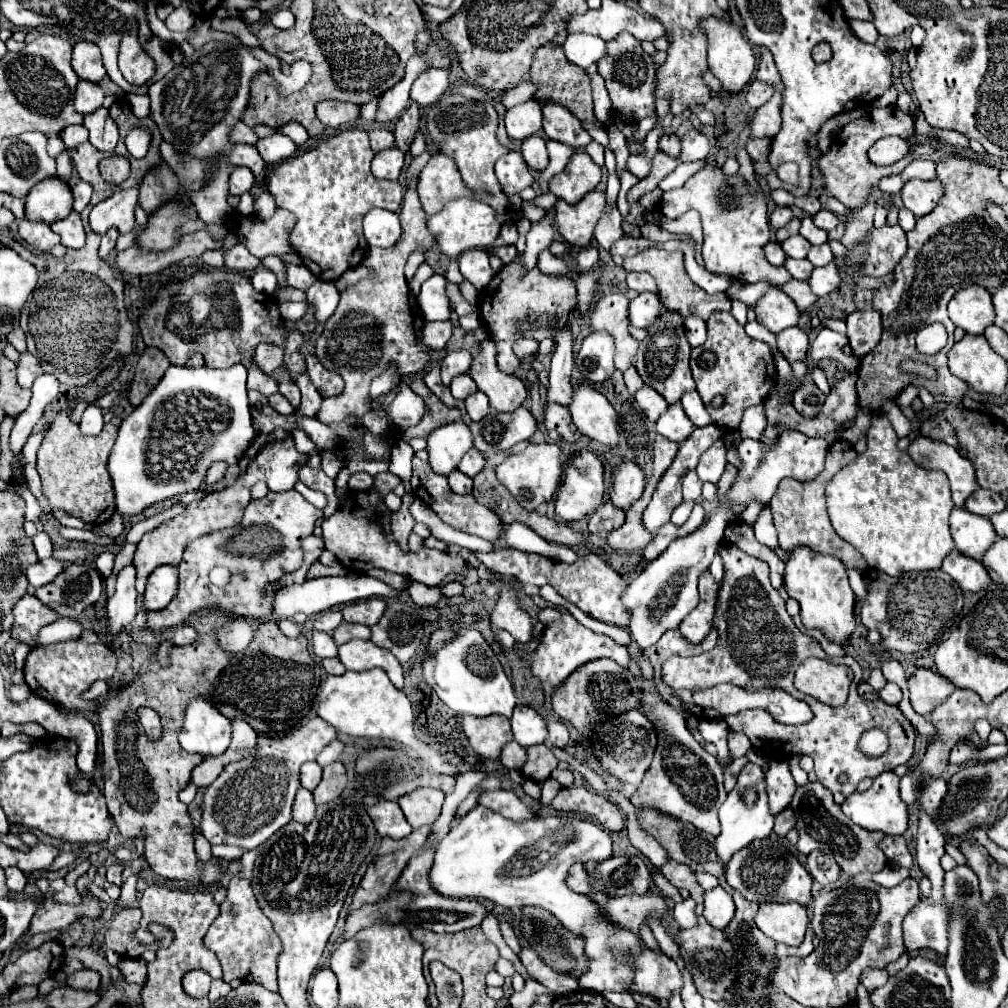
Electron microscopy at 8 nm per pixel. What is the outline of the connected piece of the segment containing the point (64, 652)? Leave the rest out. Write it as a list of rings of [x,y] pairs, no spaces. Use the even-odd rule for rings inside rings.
[[[81,636],[65,642],[55,642],[47,646],[37,646],[29,652],[25,660],[25,682],[33,694],[55,702],[67,710],[87,710],[91,704],[79,698],[81,692],[89,690],[93,682],[107,680],[115,674],[117,656],[103,644],[87,644]]]

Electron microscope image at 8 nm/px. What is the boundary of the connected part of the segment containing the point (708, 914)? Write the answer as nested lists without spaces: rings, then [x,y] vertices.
[[[721,886],[705,892],[705,912],[703,916],[713,928],[725,928],[735,916],[735,904],[731,894],[727,894]]]

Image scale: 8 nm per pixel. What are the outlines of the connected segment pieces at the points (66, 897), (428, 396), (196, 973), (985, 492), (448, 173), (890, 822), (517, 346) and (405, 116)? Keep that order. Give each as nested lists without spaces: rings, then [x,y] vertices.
[[[71,884],[71,886],[65,886],[61,892],[57,892],[57,900],[59,900],[59,902],[69,902],[69,900],[81,902],[81,896],[79,896],[75,884]]]
[[[415,378],[411,382],[411,390],[417,392],[425,400],[427,412],[425,412],[425,416],[421,418],[421,422],[417,426],[411,426],[411,428],[405,430],[405,434],[403,434],[405,442],[409,442],[415,436],[427,438],[427,434],[433,432],[435,428],[439,428],[439,426],[443,426],[447,422],[453,422],[453,420],[461,420],[461,410],[445,406],[435,394],[431,394],[431,390],[425,386],[425,382],[421,378]]]
[[[191,970],[189,974],[183,976],[183,990],[189,992],[189,996],[193,998],[207,996],[209,984],[211,984],[211,976],[205,970]]]
[[[977,488],[965,502],[965,508],[973,514],[981,514],[981,516],[991,516],[995,512],[1001,512],[1007,508],[1005,500],[1001,498],[999,492],[989,490],[989,488]]]
[[[435,152],[431,160],[419,174],[419,200],[423,210],[433,216],[443,210],[445,202],[459,196],[473,196],[471,188],[465,188],[465,182],[459,174],[457,162],[443,152]]]
[[[885,772],[881,776],[877,776],[871,784],[869,790],[865,792],[855,792],[851,796],[845,798],[845,802],[841,804],[841,810],[845,816],[849,816],[857,826],[865,828],[865,830],[881,830],[883,834],[891,834],[891,836],[899,836],[907,830],[907,822],[909,822],[909,814],[907,814],[907,804],[901,800],[899,794],[899,776],[895,772]]]
[[[519,338],[519,340],[513,344],[513,350],[515,350],[517,358],[523,360],[523,356],[527,356],[527,354],[537,354],[539,342],[533,340],[533,338]]]
[[[411,102],[395,124],[395,144],[397,144],[397,148],[403,150],[403,152],[409,152],[417,130],[419,130],[419,106],[415,102]]]

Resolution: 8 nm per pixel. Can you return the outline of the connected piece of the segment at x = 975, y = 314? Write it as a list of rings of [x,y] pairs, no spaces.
[[[977,284],[959,290],[949,302],[949,318],[967,334],[983,334],[993,324],[993,312],[991,294]]]

